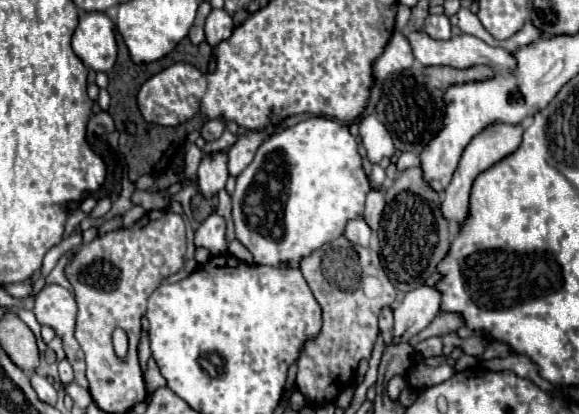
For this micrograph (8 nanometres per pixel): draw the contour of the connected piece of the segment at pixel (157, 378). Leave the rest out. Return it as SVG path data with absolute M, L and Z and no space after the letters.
M153 357L149 359L147 363L147 373L145 373L146 387L148 390L148 395L153 395L153 391L158 389L160 386L163 387L166 385L166 380L162 375L160 375L160 370L155 363Z

